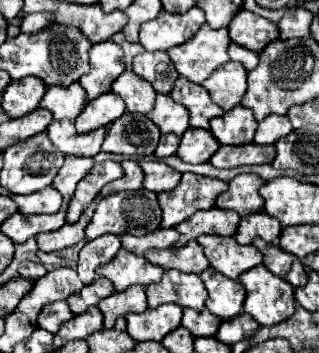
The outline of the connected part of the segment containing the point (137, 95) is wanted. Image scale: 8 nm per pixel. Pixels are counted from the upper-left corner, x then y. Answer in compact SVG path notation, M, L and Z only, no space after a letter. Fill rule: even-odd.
M124 72L118 80L114 80L112 92L118 94L126 102L128 112L148 114L154 108L156 92L154 92L152 84L142 80L134 72Z

